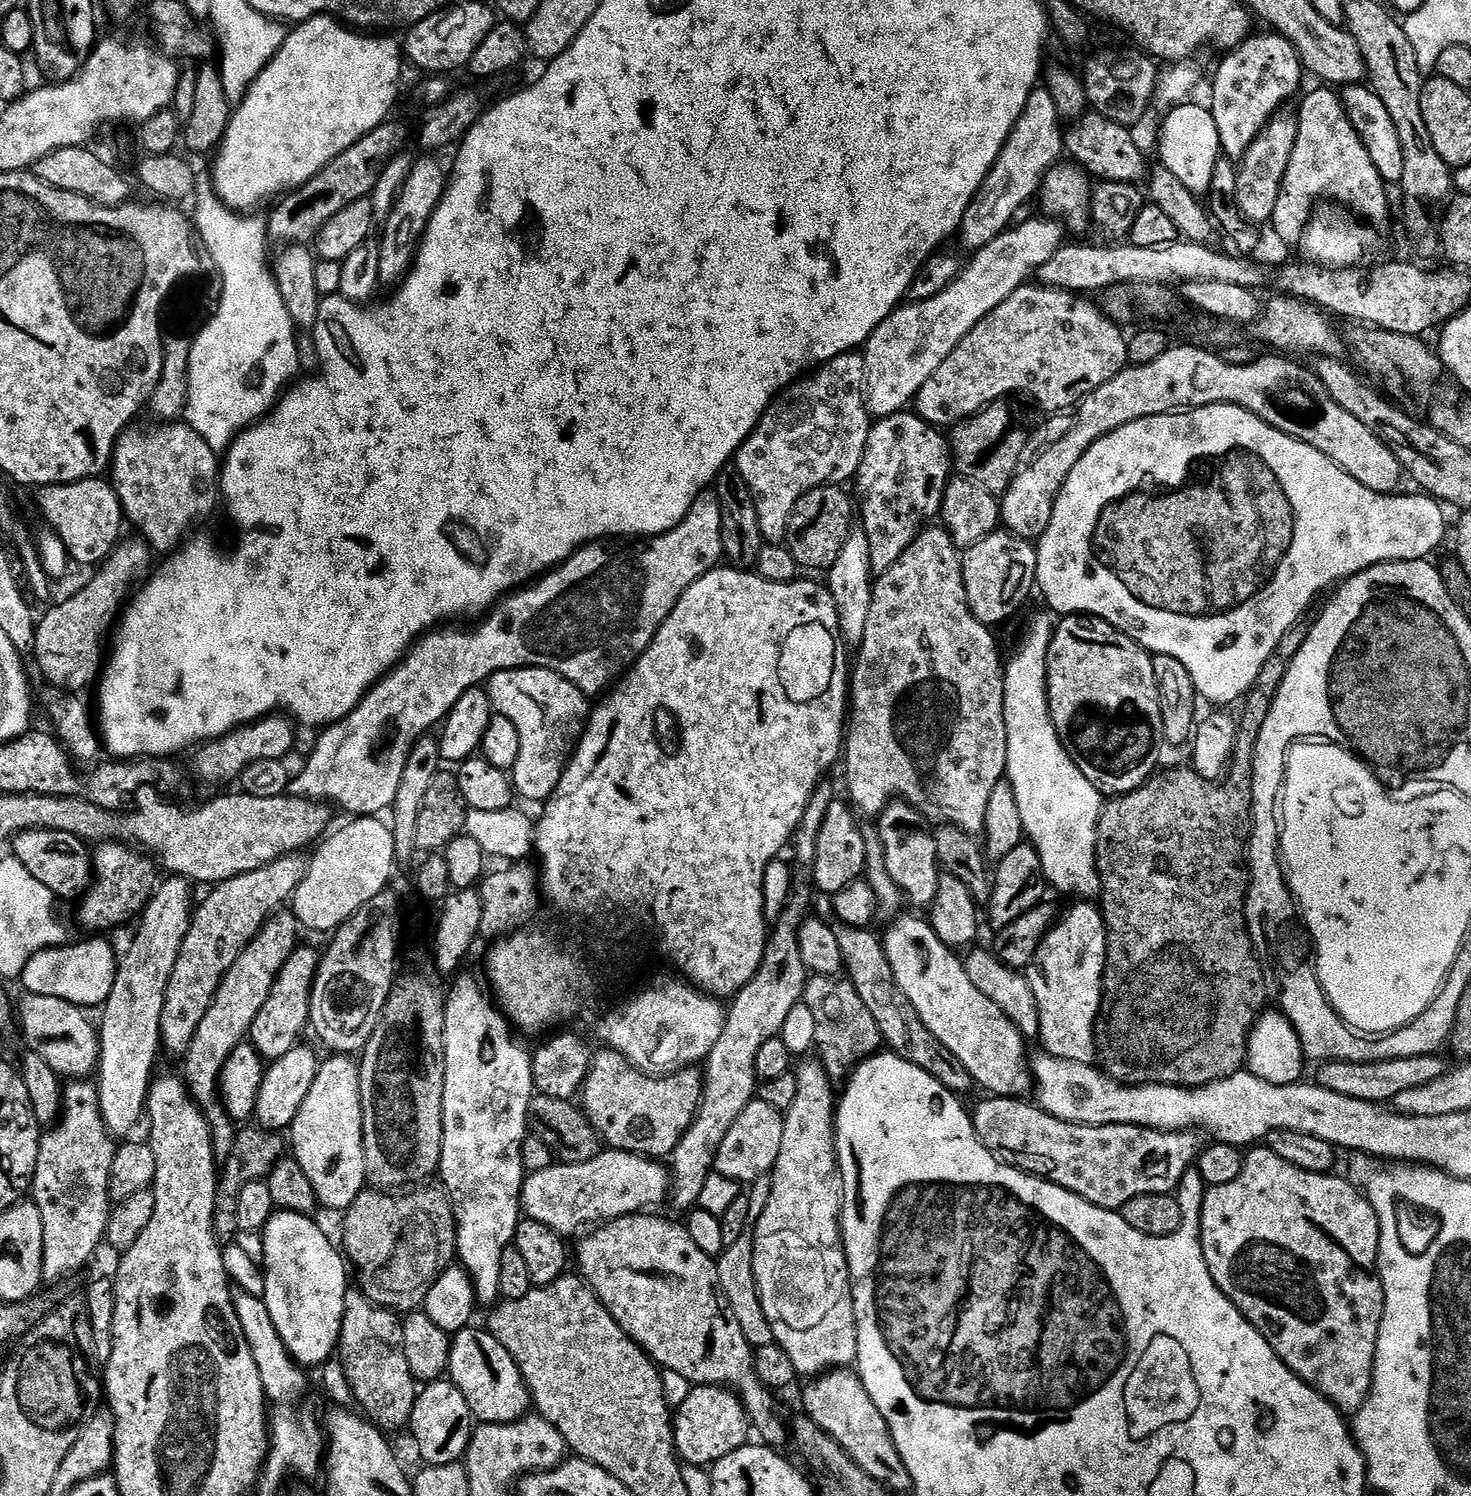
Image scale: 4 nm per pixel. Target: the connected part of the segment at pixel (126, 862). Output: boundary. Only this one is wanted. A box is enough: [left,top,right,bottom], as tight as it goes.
[76,842,158,934]

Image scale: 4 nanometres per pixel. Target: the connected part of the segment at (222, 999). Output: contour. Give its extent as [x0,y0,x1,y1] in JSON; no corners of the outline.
[182,910,301,1162]

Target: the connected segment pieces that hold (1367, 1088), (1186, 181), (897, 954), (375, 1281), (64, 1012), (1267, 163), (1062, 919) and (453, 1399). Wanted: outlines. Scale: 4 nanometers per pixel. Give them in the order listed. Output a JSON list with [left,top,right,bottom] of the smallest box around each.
[[1314,1055,1446,1106],[1158,102,1221,196],[883,916,1034,1098],[343,1186,457,1314],[17,993,100,1079],[1236,110,1298,226],[1026,904,1108,1064],[410,1379,474,1465]]

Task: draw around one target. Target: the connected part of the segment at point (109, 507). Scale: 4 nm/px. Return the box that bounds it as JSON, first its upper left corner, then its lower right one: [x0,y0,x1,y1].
[36,478,126,566]

